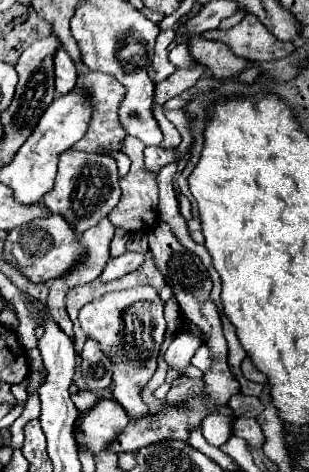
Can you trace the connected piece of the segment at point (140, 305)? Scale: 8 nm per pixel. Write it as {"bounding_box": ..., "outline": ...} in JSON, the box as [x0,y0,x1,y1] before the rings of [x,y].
{"bounding_box":[79,287,165,417],"outline":[[[135,287],[127,291],[107,293],[91,303],[87,303],[79,311],[81,327],[87,335],[99,341],[101,351],[113,363],[113,383],[111,393],[123,405],[123,409],[131,417],[147,415],[149,407],[143,405],[139,397],[139,389],[153,377],[157,369],[157,355],[163,343],[165,333],[165,319],[163,319],[163,301],[155,287]]]}

